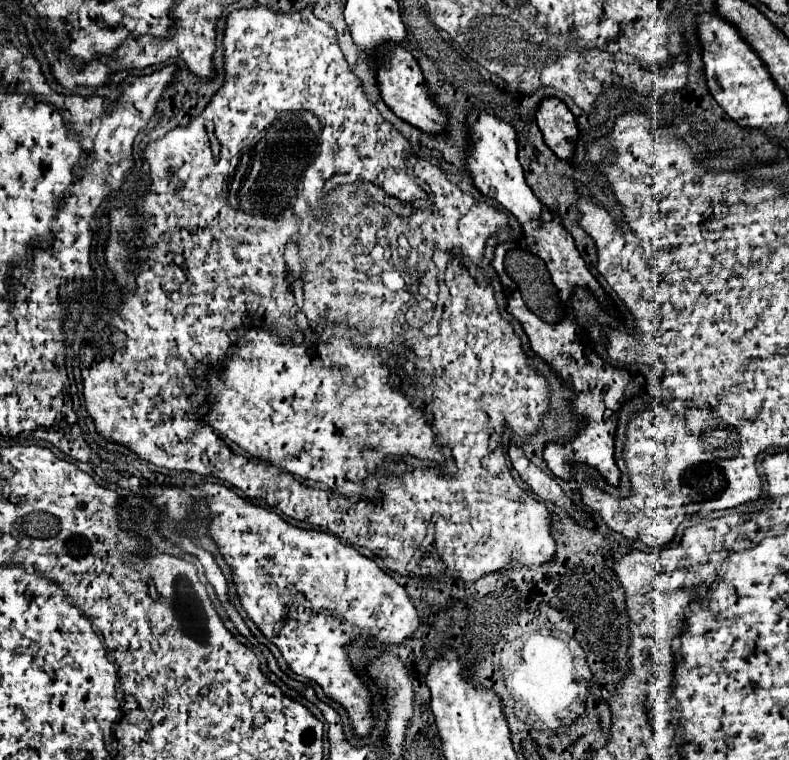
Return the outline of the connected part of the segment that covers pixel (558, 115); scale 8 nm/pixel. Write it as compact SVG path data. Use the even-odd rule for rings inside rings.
M549 96L543 98L535 116L539 130L543 132L543 138L551 150L565 160L571 160L573 144L577 140L577 126L571 110L561 100Z

